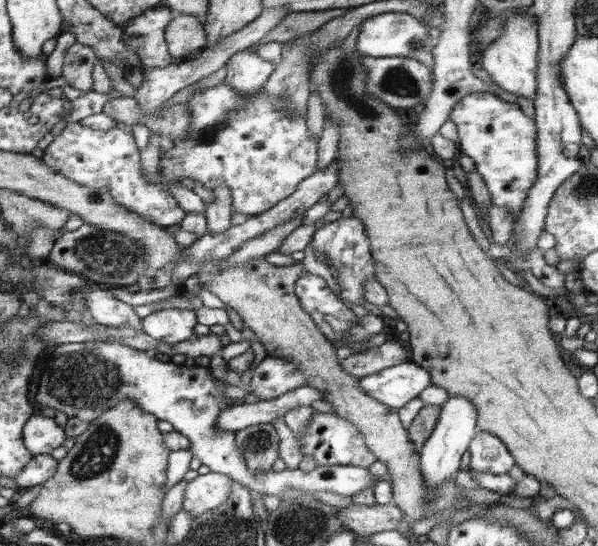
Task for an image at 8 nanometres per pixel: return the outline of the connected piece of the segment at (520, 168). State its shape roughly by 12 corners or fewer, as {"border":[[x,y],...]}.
{"border":[[485,93],[449,116],[514,220],[538,179],[537,125]]}

